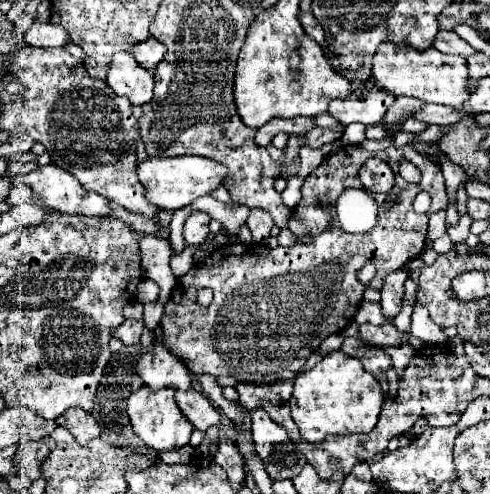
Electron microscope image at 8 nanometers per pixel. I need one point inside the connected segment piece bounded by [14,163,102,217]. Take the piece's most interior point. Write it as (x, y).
(60, 189)

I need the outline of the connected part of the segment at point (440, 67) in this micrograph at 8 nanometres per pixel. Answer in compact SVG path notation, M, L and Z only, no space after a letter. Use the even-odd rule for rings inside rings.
M381 43L374 55L372 75L376 83L394 93L394 95L406 95L438 105L448 105L454 109L462 109L464 101L470 97L470 91L466 87L468 81L468 65L466 57L462 55L448 55L442 53L433 46L418 50L410 45Z

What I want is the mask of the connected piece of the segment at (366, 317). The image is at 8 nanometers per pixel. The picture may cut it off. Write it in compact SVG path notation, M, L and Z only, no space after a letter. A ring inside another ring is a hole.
M362 301L360 307L358 307L358 313L354 317L356 323L374 323L374 325L384 325L384 323L392 323L392 319L386 319L382 317L382 307L378 303L368 303L368 301Z

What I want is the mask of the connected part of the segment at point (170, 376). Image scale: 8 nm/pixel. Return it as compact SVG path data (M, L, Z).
M160 325L156 327L154 333L156 333L156 339L154 339L152 351L144 353L136 365L136 371L142 377L144 385L150 385L150 389L174 387L174 389L190 391L192 373L188 365L164 345L164 331Z

